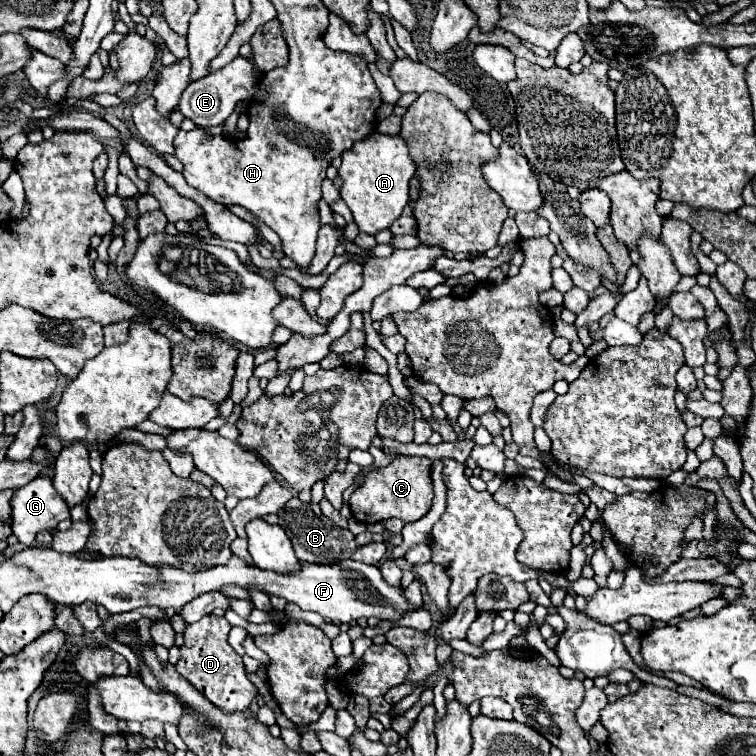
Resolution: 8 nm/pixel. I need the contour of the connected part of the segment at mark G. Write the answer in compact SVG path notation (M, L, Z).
M39 476L37 480L31 480L23 488L15 490L11 506L13 506L13 534L25 546L35 546L35 536L39 532L43 532L43 530L53 532L61 520L71 518L67 502L61 500L57 490L53 488L51 478L47 478L47 476Z

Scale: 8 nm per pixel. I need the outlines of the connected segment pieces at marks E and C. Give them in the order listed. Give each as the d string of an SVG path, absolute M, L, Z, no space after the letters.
M237 56L233 62L229 62L227 66L207 74L205 78L191 82L179 102L179 110L183 114L183 118L193 120L197 126L207 128L207 126L221 126L225 124L225 120L231 116L231 112L235 110L235 106L241 100L253 98L255 96L255 88L257 88L257 80L253 78L253 64L247 58Z
M407 456L393 460L389 466L373 470L365 476L365 482L351 494L349 508L355 520L363 524L383 522L389 518L401 518L405 522L415 522L423 518L433 500L433 484L431 484L431 460L419 456Z

